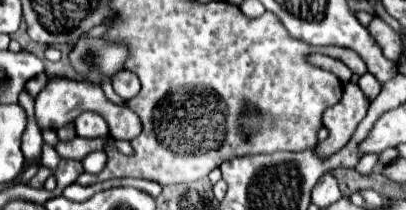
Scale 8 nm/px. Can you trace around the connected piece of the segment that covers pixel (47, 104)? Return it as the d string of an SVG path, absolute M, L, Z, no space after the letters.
M48 75L46 87L36 97L36 121L40 129L46 129L46 127L58 129L58 127L68 125L68 121L74 121L82 111L94 111L94 91L102 91L102 89L94 87L94 83Z

